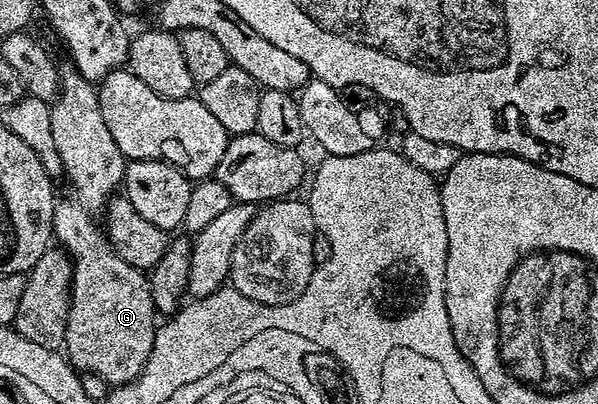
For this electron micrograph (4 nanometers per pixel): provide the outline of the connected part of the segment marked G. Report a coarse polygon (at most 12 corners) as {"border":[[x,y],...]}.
{"border":[[61,71],[50,134],[68,180],[52,234],[72,261],[66,359],[140,376],[158,313],[101,221],[126,157],[100,94]]}

